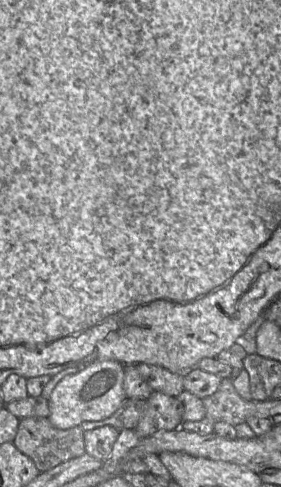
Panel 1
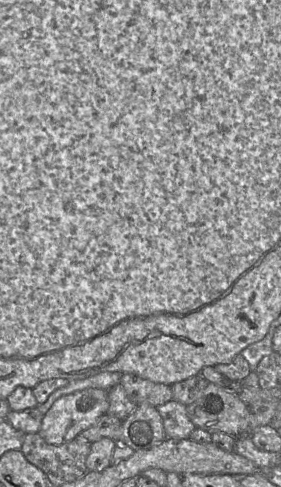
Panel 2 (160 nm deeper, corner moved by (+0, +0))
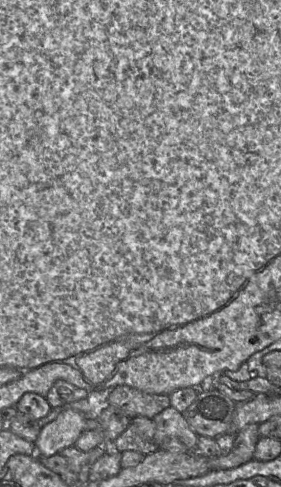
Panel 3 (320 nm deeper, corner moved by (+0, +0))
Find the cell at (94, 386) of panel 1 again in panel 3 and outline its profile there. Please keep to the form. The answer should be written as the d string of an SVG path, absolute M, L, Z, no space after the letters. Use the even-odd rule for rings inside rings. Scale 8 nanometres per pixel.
M66 409L41 428L36 439L37 457L48 457L64 448L74 446L86 423L85 416L72 409Z

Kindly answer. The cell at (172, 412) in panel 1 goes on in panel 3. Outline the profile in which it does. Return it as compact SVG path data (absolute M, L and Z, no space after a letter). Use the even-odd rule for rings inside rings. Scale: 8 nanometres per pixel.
M137 416L131 419L127 429L112 443L114 451L135 451L142 455L148 455L158 449L154 441L155 422L153 419Z

